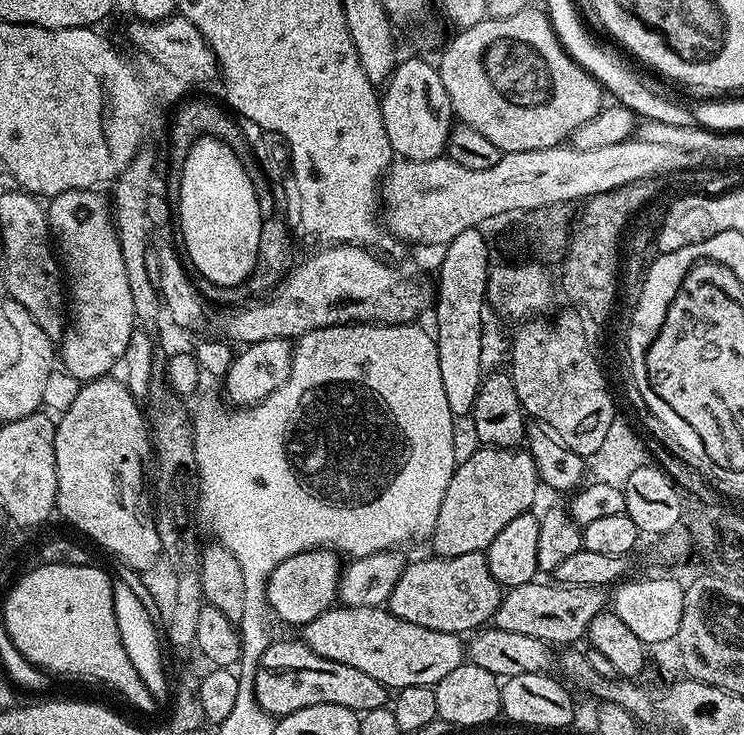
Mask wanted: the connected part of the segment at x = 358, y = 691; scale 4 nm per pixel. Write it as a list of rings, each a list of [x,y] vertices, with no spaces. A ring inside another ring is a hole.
[[[300,638],[273,639],[262,654],[257,677],[254,678],[254,690],[262,710],[275,718],[319,704],[346,706],[346,710],[359,714],[383,708],[390,700],[389,689],[380,684],[378,678],[370,678],[370,674],[362,674],[362,670],[354,670],[354,666],[342,666],[342,662],[314,654],[314,650],[310,650],[310,646]]]

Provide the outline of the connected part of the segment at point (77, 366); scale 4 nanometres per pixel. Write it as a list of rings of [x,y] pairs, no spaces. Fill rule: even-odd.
[[[96,188],[66,190],[51,197],[46,204],[48,227],[54,233],[58,245],[58,260],[66,277],[66,296],[70,301],[70,319],[58,344],[58,360],[61,365],[64,363],[65,370],[76,382],[87,382],[109,375],[114,362],[125,354],[132,332],[138,328],[114,216],[109,201],[104,201],[100,192],[103,191]]]

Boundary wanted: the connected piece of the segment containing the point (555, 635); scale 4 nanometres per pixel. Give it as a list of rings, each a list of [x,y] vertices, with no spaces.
[[[533,582],[507,589],[500,598],[500,605],[494,617],[495,627],[511,630],[513,634],[530,634],[530,638],[543,640],[549,646],[572,646],[576,644],[575,640],[583,641],[589,622],[599,612],[605,611],[610,600],[609,593],[603,587],[594,585],[540,583]]]

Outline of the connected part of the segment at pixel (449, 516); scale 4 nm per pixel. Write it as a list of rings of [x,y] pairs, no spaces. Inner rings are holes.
[[[487,446],[477,449],[457,463],[450,486],[446,486],[446,495],[442,497],[438,522],[434,522],[430,543],[436,551],[433,553],[445,560],[458,558],[458,554],[487,550],[508,523],[533,507],[536,488],[541,487],[534,458],[528,451]]]

